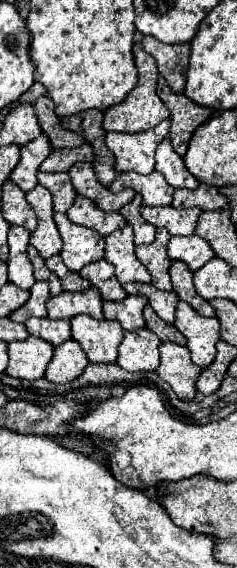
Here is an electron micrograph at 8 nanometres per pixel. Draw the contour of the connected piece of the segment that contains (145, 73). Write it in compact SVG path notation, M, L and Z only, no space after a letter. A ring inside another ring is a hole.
M136 32L134 36L134 62L136 62L136 68L138 68L138 86L124 98L124 102L116 104L116 106L110 106L106 112L104 112L104 128L110 132L144 132L144 130L150 130L152 126L156 126L158 122L166 120L170 116L168 108L164 106L164 102L158 98L156 94L156 82L158 82L158 68L156 68L156 62L150 54L146 54L142 50L142 34Z

